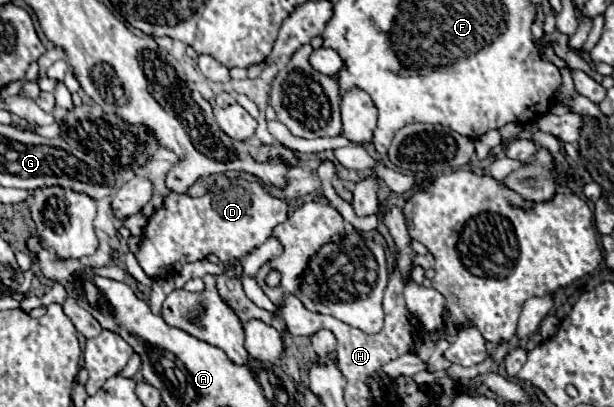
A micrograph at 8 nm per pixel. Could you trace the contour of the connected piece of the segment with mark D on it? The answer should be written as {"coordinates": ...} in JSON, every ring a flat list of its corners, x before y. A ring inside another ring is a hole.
{"coordinates":[[216,176,216,184,200,198,192,198,188,194,180,196,174,192,168,194,164,198,162,208,148,218,148,224,144,228,140,248,136,252,136,260,142,266,142,270,150,278,158,278,158,276,164,278,164,276,174,276,184,264,202,260,208,254,216,254,220,262,230,264,230,262,244,258,254,248,262,246,272,236,272,230,288,218,288,206,284,200,268,196,264,192,262,184,250,182,250,180,256,180,256,178,250,178,250,176]]}

